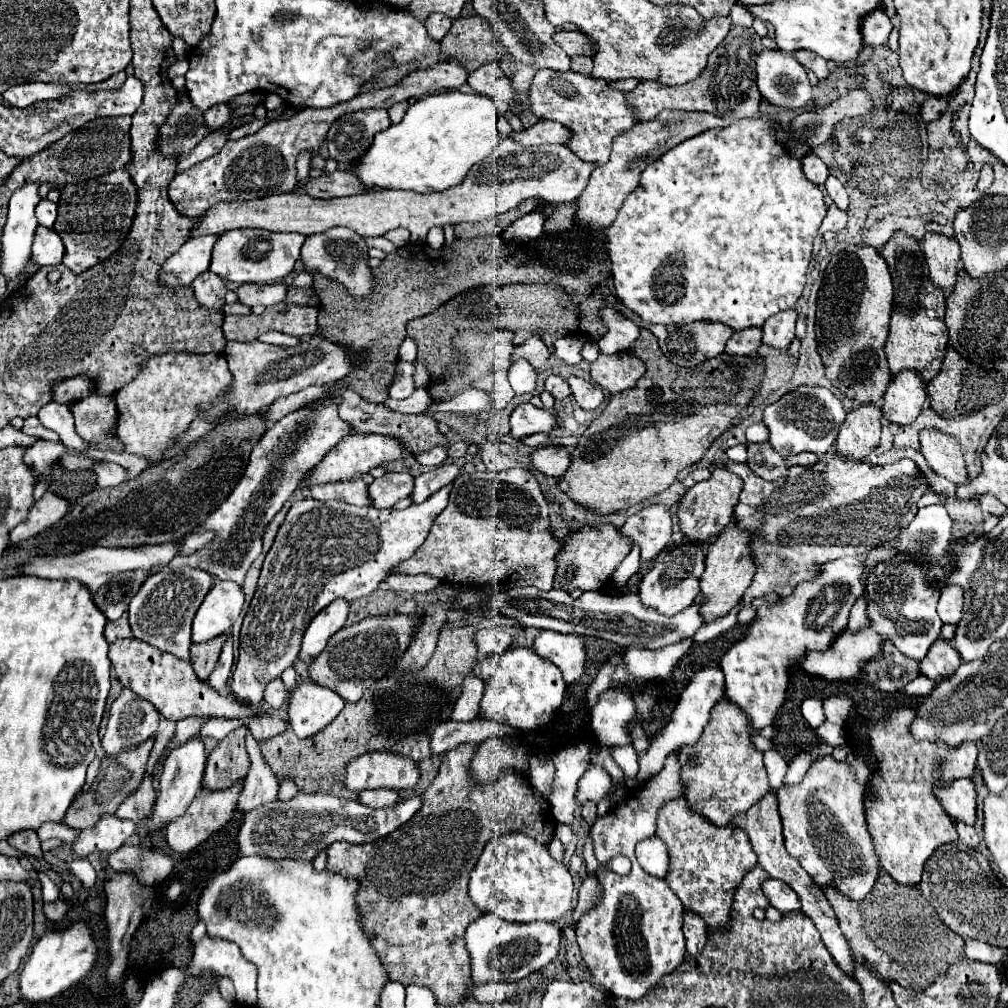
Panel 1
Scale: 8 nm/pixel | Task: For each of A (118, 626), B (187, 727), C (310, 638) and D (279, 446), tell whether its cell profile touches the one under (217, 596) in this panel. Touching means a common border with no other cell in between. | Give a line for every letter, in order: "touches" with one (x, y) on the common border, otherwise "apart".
A: apart
B: apart
C: apart
D: touches (229, 580)

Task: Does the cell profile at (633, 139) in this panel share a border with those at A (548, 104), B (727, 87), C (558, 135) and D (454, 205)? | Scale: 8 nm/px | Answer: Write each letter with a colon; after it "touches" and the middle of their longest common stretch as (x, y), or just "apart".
A: touches (612, 142)
B: touches (686, 111)
C: apart
D: touches (586, 184)

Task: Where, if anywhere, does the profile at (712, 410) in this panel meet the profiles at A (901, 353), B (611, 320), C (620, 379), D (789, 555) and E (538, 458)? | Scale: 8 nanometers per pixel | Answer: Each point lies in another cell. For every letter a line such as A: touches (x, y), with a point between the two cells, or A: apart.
A: apart
B: touches (634, 340)
C: touches (638, 378)
D: apart
E: touches (567, 467)

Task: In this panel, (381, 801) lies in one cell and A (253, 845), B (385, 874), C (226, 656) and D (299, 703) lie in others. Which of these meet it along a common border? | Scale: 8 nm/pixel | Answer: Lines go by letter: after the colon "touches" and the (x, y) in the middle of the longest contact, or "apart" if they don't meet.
A: touches (378, 808)
B: apart
C: apart
D: apart

